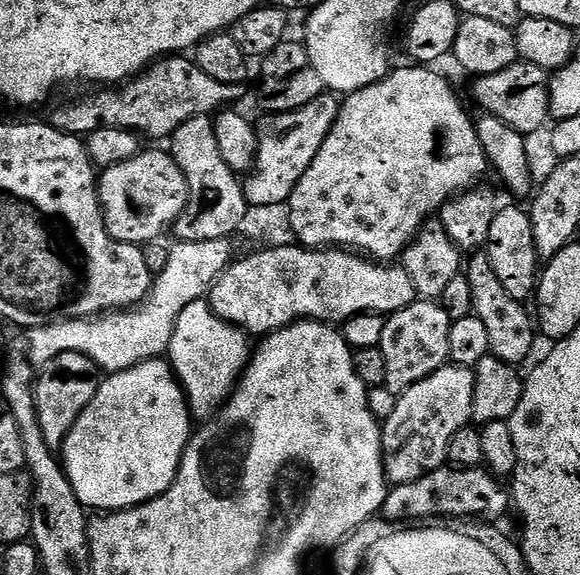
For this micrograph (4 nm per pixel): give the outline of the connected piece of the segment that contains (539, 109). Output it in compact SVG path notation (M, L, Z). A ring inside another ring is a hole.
M519 60L511 68L503 68L503 72L477 78L474 81L473 98L482 106L480 109L484 113L503 120L503 124L511 124L511 128L515 128L520 134L532 136L544 122L550 121L550 77L550 71Z

